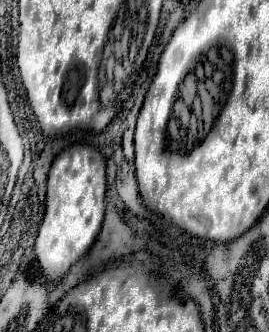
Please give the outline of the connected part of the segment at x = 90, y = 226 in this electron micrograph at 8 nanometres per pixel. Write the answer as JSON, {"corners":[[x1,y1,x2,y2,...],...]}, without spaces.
{"corners":[[82,144,68,148,68,152,70,160,60,160,58,154,48,172,46,212,34,244,40,270,50,282,58,282,70,270,70,266,94,244,104,220,106,206,106,162,102,154,96,148]]}

